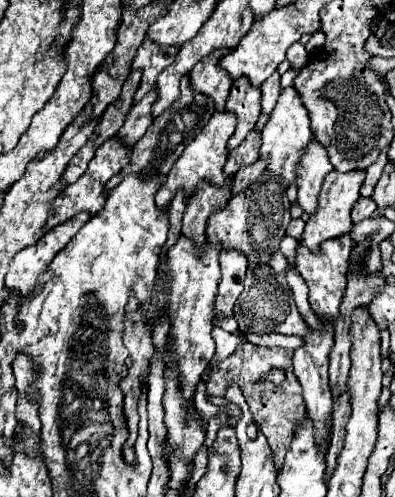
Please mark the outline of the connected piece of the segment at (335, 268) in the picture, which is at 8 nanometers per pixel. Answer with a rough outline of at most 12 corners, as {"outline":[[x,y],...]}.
{"outline":[[352,238],[326,240],[318,256],[298,246],[296,266],[318,316],[336,320]]}

